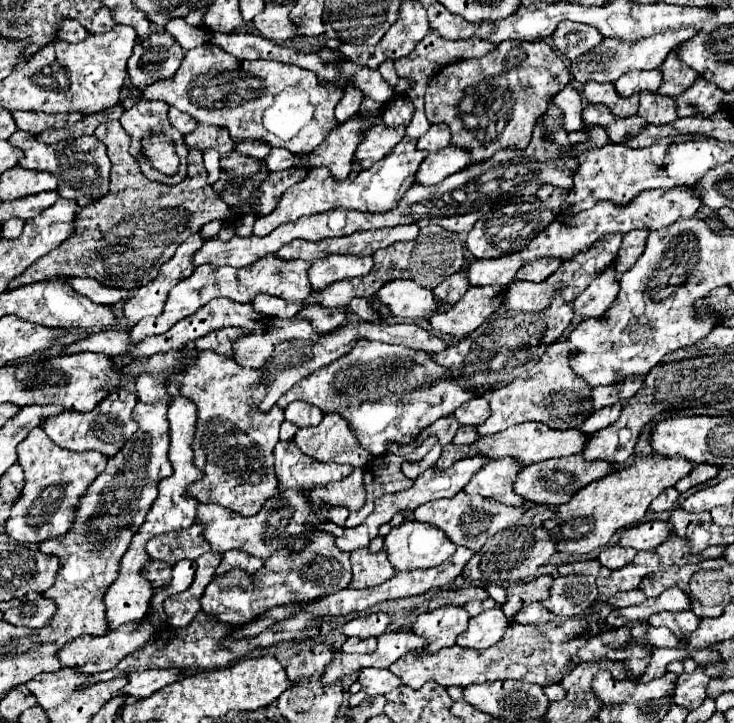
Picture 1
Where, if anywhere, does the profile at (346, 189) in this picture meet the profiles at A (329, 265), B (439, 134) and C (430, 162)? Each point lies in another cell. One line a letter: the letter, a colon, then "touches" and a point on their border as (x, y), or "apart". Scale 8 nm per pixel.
A: apart
B: touches (418, 148)
C: touches (417, 167)

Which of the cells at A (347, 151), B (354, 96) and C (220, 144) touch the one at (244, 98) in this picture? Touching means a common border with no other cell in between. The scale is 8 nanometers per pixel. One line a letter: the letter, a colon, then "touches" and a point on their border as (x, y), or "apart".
A: touches (323, 139)
B: touches (335, 107)
C: touches (219, 126)

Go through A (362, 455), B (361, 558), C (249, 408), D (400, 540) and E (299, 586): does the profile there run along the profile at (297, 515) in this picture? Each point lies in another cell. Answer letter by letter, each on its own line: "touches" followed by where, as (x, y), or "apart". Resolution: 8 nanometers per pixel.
A: touches (318, 460)
B: apart
C: touches (263, 503)
D: apart
E: touches (275, 551)

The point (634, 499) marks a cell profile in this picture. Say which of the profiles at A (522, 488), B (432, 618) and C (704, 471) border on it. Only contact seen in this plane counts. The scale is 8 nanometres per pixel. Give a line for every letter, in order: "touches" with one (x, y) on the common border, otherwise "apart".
A: touches (587, 484)
B: apart
C: touches (684, 476)

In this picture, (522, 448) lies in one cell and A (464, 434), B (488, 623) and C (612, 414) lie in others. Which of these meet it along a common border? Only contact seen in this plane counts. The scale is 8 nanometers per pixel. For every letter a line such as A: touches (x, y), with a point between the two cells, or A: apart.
A: touches (465, 444)
B: apart
C: touches (582, 432)

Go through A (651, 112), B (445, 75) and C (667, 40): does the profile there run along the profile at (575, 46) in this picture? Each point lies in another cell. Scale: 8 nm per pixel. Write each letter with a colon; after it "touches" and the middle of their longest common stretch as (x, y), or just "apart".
A: apart
B: touches (555, 49)
C: touches (589, 50)

